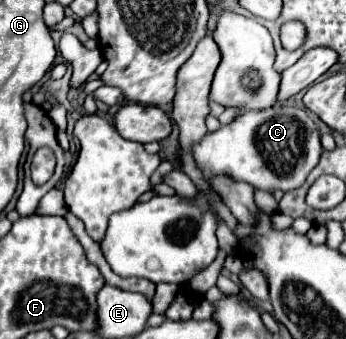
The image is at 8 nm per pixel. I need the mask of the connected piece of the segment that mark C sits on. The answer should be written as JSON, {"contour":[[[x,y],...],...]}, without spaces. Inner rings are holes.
{"contour":[[[274,105],[270,109],[246,111],[232,123],[222,125],[218,131],[206,133],[198,145],[194,145],[194,163],[208,183],[208,191],[218,195],[210,185],[210,179],[224,175],[232,181],[250,183],[256,189],[274,193],[276,189],[288,193],[298,189],[308,173],[318,165],[322,155],[320,133],[306,109]]]}

